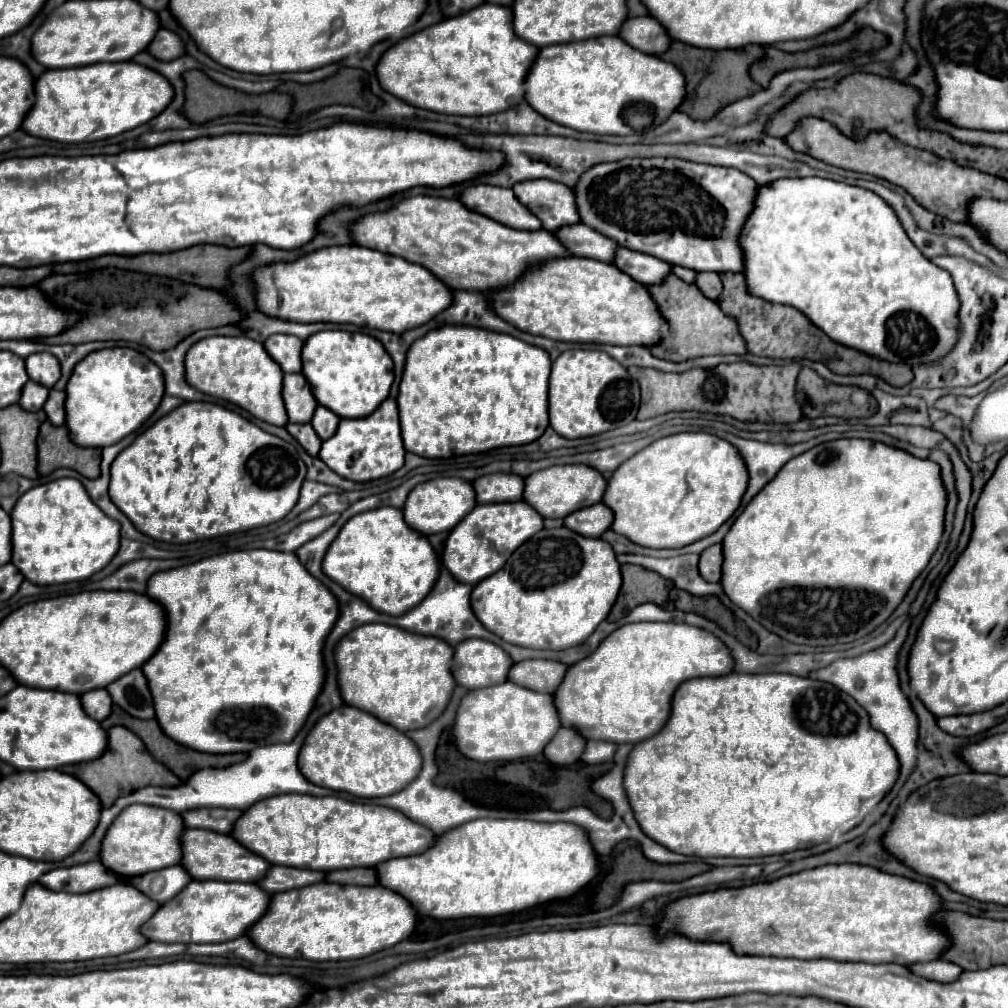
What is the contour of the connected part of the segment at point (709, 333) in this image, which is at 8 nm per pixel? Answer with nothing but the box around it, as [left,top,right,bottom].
[650,275,746,361]

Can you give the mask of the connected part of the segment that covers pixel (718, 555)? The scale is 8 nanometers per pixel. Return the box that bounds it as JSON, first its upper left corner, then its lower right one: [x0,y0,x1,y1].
[698,545,722,583]

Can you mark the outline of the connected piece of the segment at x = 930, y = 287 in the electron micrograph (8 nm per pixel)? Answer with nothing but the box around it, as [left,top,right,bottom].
[742,177,960,367]

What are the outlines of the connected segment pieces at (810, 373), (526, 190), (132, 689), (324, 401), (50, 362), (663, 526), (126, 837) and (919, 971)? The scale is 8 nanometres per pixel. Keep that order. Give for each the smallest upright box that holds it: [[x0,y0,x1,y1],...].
[[796,367,878,419],[514,181,580,233],[106,669,154,719],[302,331,394,419],[26,353,60,389],[602,433,746,549],[100,805,182,877],[908,959,962,983]]

